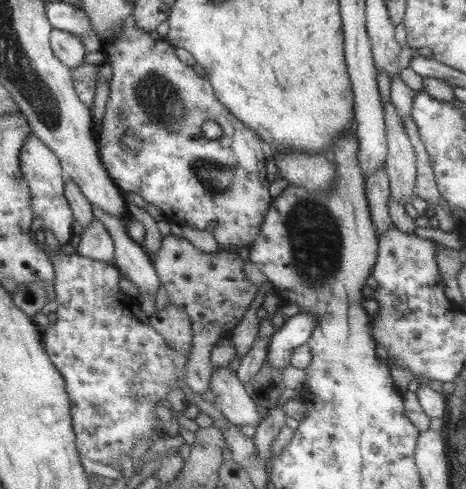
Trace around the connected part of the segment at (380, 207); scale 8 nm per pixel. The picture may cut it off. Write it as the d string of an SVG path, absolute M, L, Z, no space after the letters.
M384 166L377 168L365 180L365 193L368 206L377 235L386 234L393 222L389 213L388 203L391 198L391 190L387 170Z

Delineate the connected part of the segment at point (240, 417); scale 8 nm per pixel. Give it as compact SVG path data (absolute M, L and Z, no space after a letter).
M228 367L211 372L209 387L216 395L214 404L231 424L240 428L245 424L257 427L261 421L259 406L250 398L245 384Z

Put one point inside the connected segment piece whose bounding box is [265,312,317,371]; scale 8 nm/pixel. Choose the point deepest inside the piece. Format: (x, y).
(296, 330)

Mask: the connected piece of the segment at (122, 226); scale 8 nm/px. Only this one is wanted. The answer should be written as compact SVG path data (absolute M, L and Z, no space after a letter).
M93 206L93 215L110 233L115 244L114 264L138 287L139 294L144 292L157 296L161 280L156 272L152 257L136 242L127 231L126 219L119 219Z

